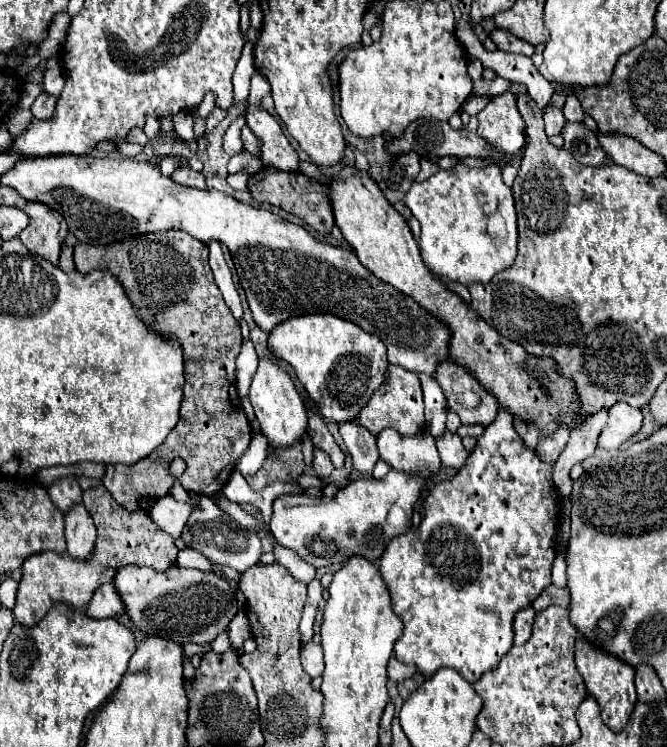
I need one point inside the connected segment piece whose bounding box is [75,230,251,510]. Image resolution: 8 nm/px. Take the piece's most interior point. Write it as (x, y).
(166, 274)

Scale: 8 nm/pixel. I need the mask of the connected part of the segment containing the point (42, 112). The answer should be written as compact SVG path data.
M41 94L41 96L33 102L33 106L31 106L33 116L35 116L35 118L41 118L41 120L51 118L51 116L55 114L55 106L57 106L55 102L57 102L57 98L55 98L55 96Z

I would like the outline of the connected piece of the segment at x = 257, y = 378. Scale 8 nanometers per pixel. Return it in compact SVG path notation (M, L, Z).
M259 358L259 366L257 366L257 372L253 374L253 382L249 388L249 400L253 404L257 420L261 424L261 432L269 438L269 442L275 448L289 448L295 442L299 442L303 432L307 432L305 404L293 384L291 376L281 366L271 362L269 358Z

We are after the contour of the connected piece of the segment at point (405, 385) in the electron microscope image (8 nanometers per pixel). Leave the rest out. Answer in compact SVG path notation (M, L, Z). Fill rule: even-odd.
M389 364L385 382L375 390L375 394L369 398L367 406L359 412L359 416L351 424L359 424L367 428L373 436L377 436L383 428L395 428L399 434L415 436L425 428L425 414L423 414L423 394L421 394L421 382L415 372L409 372L401 366Z

